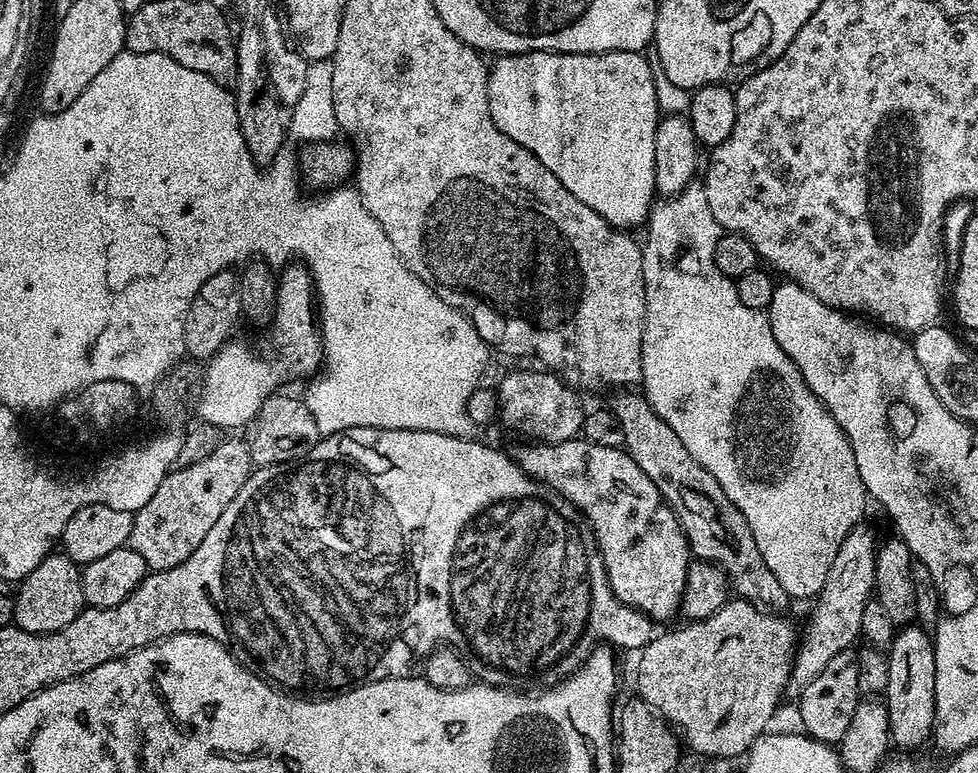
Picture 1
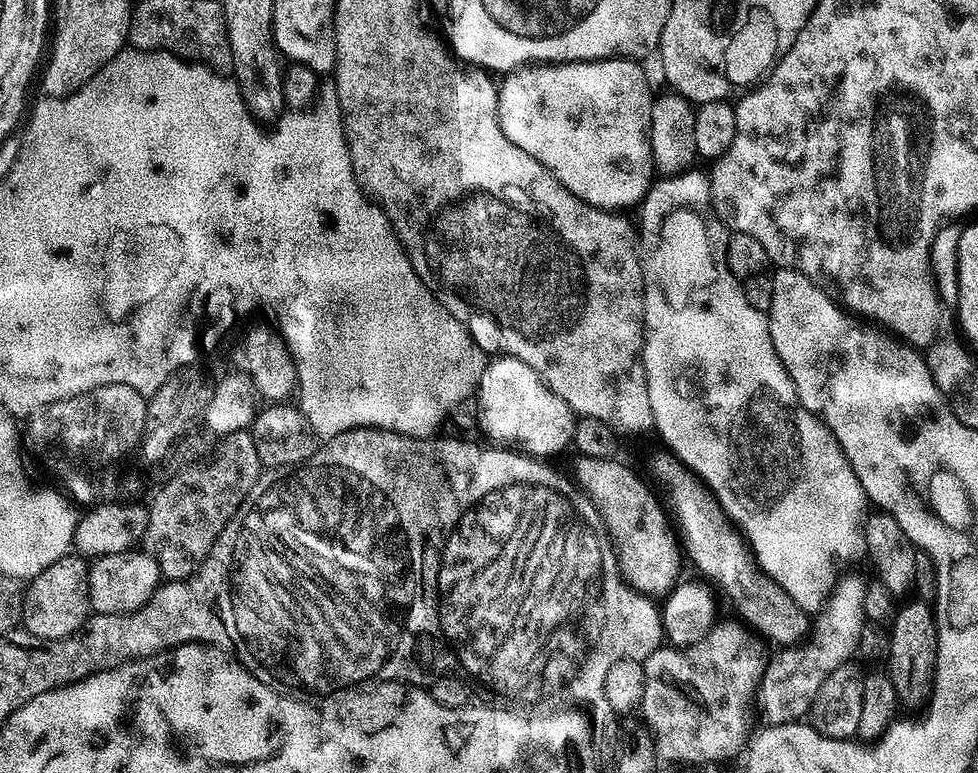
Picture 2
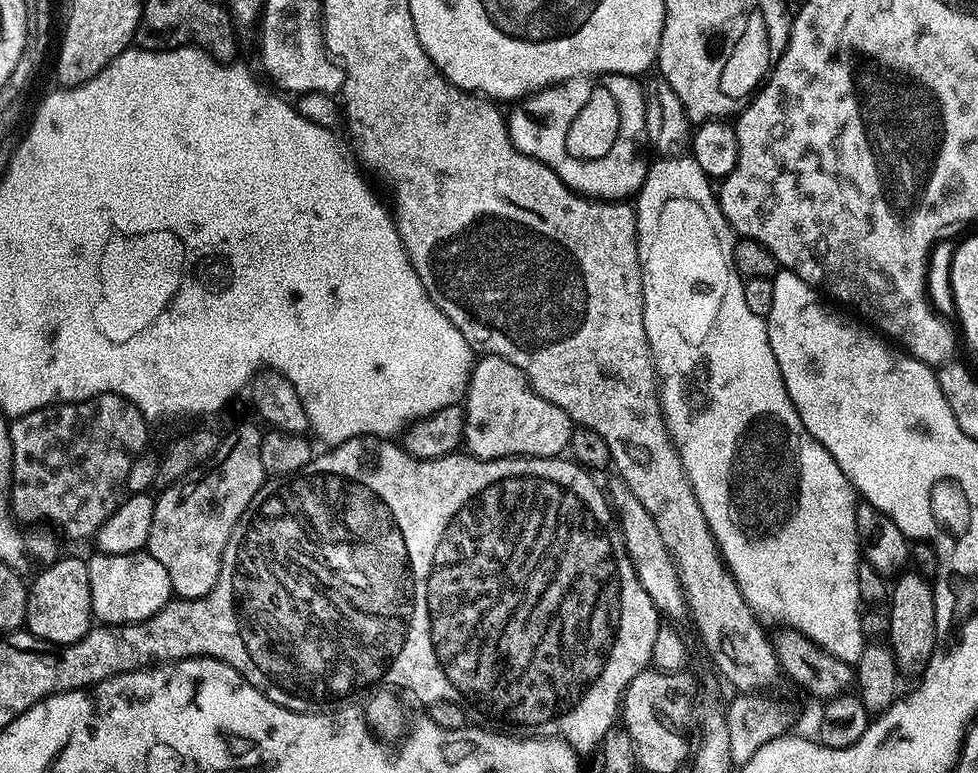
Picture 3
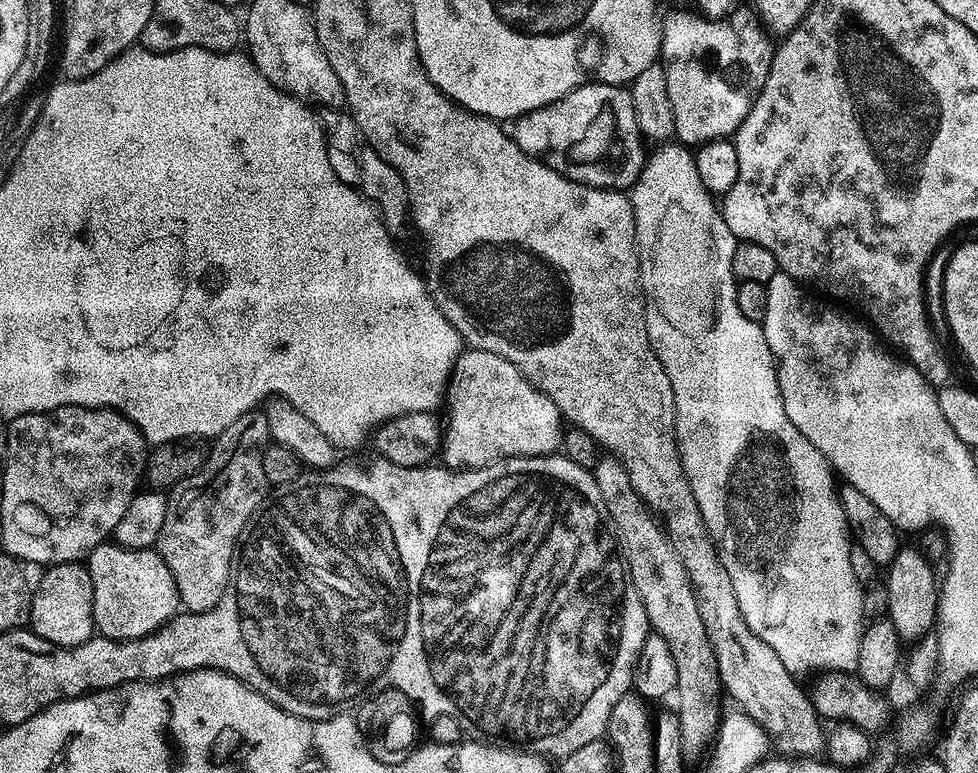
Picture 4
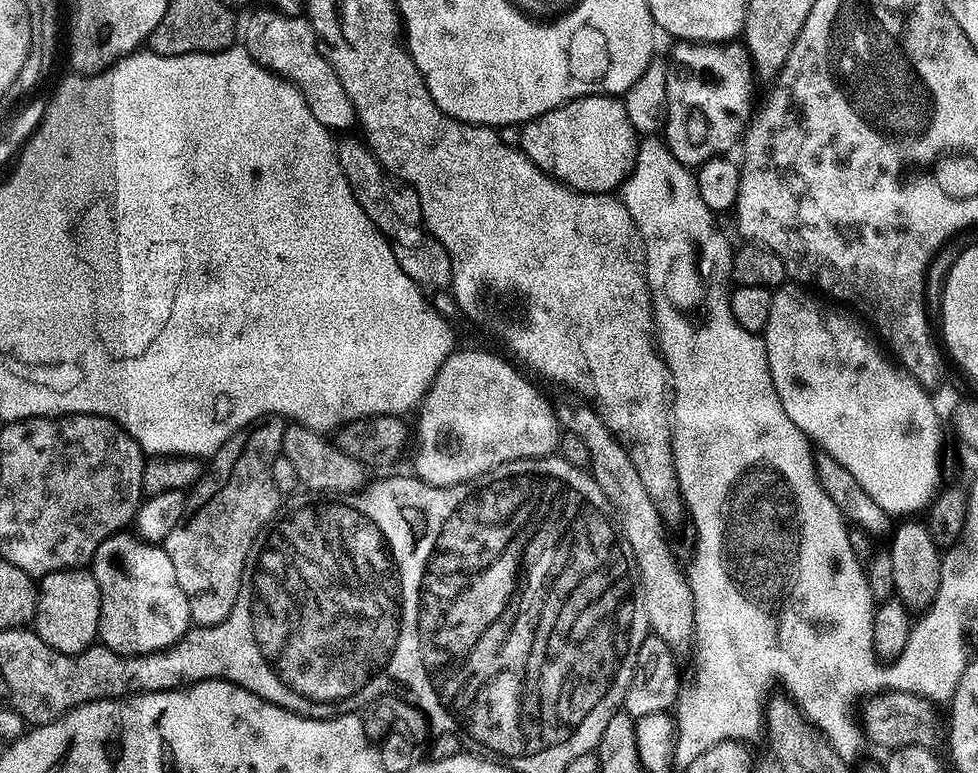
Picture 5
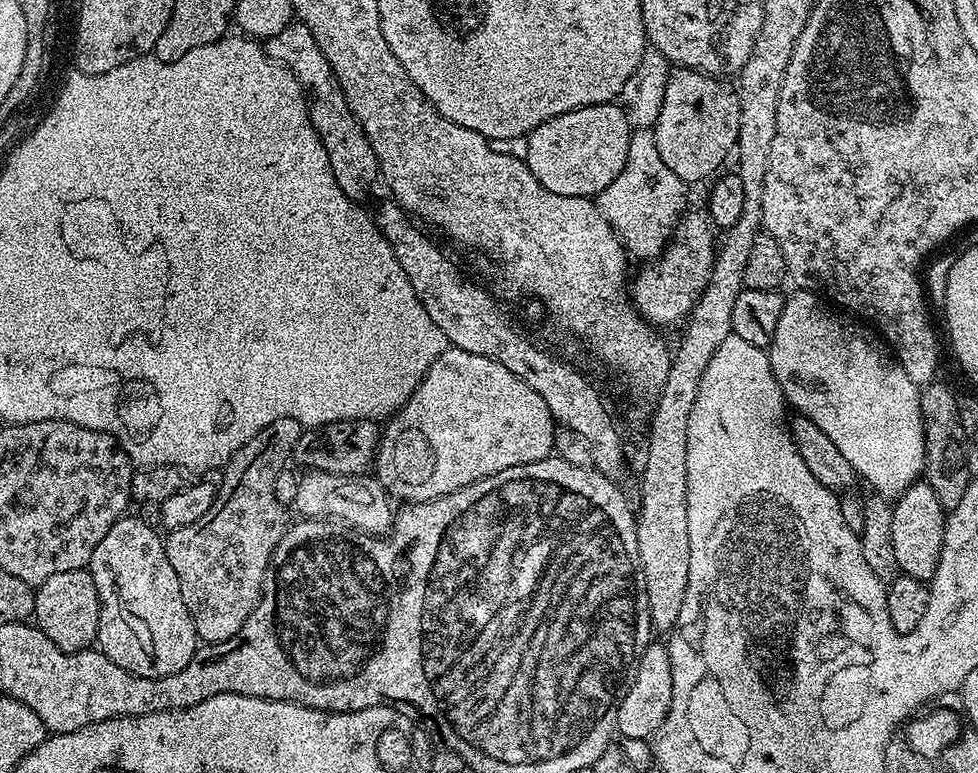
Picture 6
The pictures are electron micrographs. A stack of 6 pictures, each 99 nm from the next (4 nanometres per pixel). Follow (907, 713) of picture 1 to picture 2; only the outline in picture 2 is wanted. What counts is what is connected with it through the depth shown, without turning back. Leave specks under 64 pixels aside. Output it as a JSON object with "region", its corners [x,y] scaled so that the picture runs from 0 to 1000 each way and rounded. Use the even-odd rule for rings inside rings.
{"region":[[[927,776],[915,788],[910,802],[906,868],[921,907],[944,907],[953,894],[953,876],[957,872],[957,793],[950,777]]]}

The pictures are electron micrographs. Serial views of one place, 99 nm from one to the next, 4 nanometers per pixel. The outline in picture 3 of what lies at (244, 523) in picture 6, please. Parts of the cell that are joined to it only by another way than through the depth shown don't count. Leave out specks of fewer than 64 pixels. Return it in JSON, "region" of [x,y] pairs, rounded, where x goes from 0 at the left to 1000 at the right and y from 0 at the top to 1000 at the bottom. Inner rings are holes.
{"region":[[[262,549],[243,550],[222,573],[217,594],[209,604],[158,643],[157,675],[153,675],[149,712],[170,732],[177,767],[185,776],[204,776],[217,766],[247,665],[262,651],[271,630],[272,612],[266,586],[268,554]]]}

